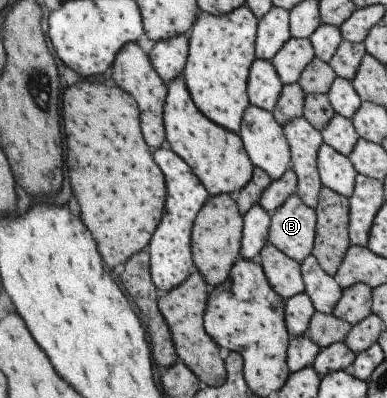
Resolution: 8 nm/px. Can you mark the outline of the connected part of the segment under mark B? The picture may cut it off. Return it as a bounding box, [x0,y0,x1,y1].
[269,193,317,263]

